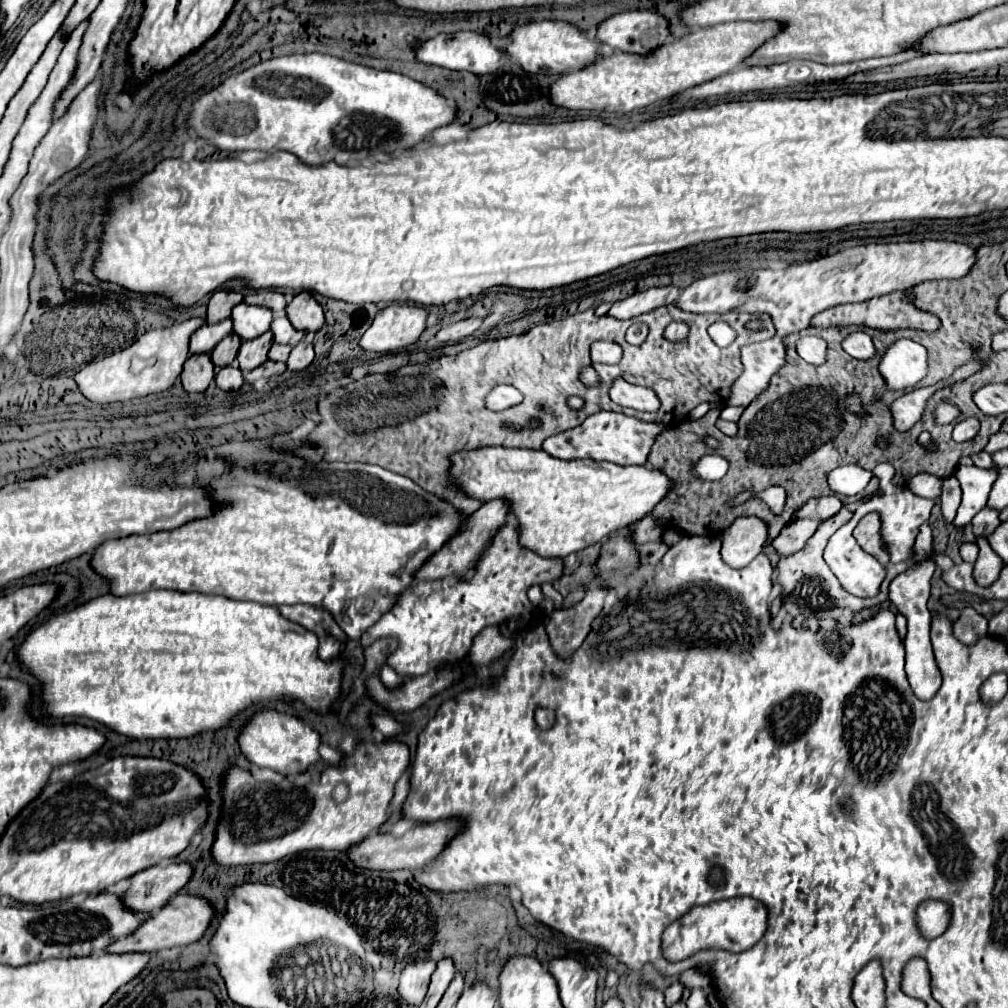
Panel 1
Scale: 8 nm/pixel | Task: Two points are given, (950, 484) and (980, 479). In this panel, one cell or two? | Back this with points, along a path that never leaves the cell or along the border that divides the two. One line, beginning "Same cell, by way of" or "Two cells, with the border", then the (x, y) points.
Two cells, with the border (953, 523), (958, 508), (960, 507), (962, 501), (961, 486), (958, 482), (958, 479), (954, 475)

